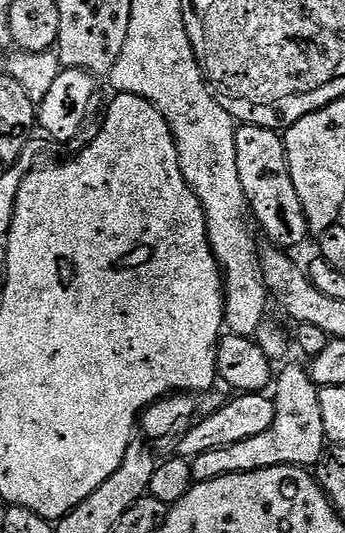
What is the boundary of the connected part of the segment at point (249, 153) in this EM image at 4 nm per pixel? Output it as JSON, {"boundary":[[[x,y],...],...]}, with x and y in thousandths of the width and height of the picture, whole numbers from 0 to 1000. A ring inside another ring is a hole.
{"boundary":[[[693,233],[684,253],[684,321],[696,321],[696,345],[733,413],[748,413],[780,458],[852,471],[893,447],[881,388],[870,388],[870,366],[846,351],[846,336],[829,304],[829,266],[820,251],[800,242]]]}

